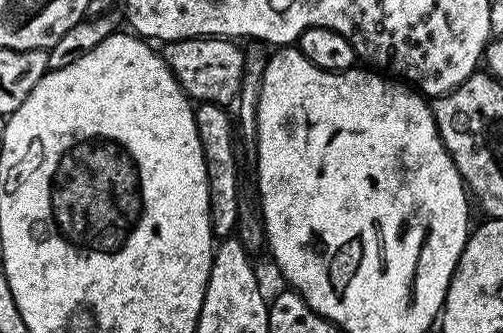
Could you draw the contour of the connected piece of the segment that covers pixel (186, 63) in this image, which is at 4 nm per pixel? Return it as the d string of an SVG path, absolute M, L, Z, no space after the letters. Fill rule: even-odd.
M219 36L174 40L163 43L162 57L189 99L197 103L213 102L223 107L239 99L244 79L244 51L235 41Z

